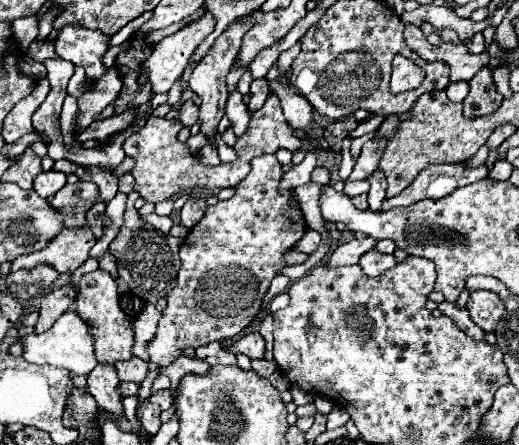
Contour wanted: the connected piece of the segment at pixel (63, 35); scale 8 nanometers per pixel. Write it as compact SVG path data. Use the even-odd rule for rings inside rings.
M67 24L55 40L57 54L63 60L85 68L89 80L97 80L97 76L103 76L105 66L101 64L101 56L107 52L107 48L107 36L101 36L101 32L87 30L79 24Z

